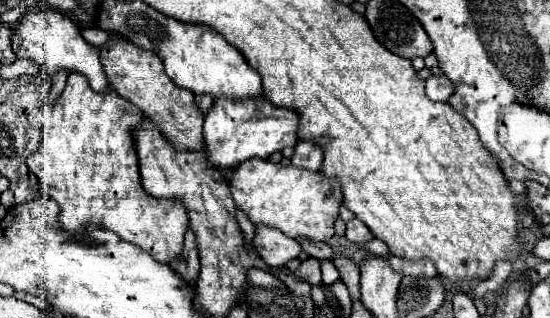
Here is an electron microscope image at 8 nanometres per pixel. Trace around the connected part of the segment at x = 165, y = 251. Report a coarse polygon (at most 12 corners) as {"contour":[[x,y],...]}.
{"contour":[[70,73],[26,159],[58,227],[106,227],[160,263],[178,201],[140,185],[144,113]]}

